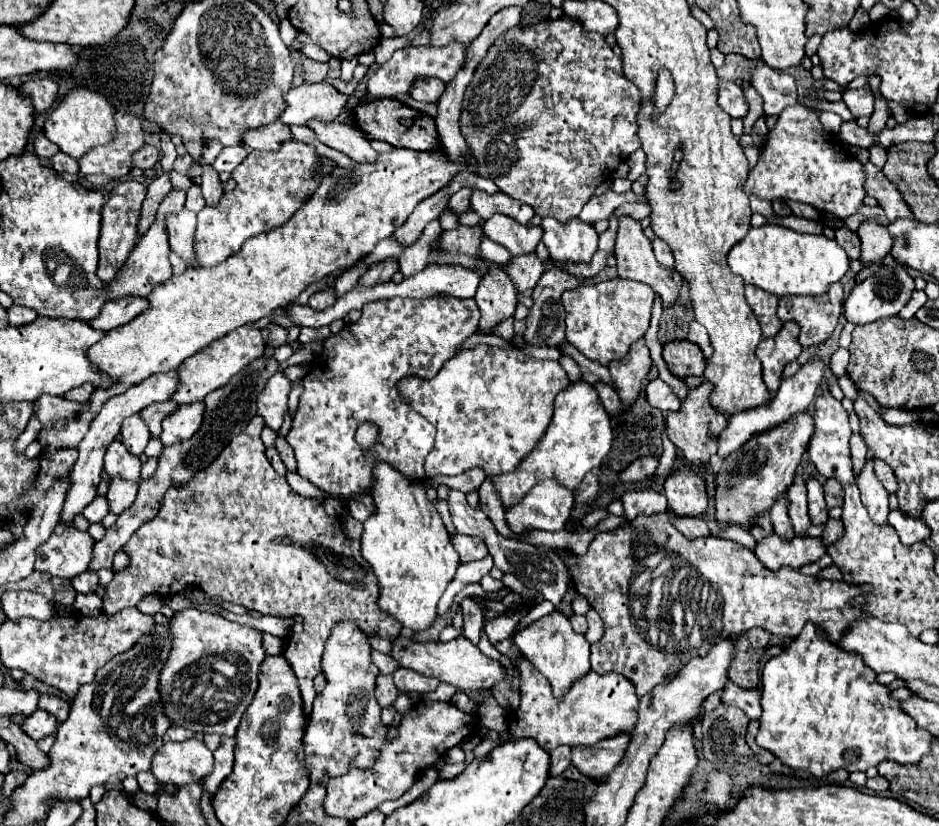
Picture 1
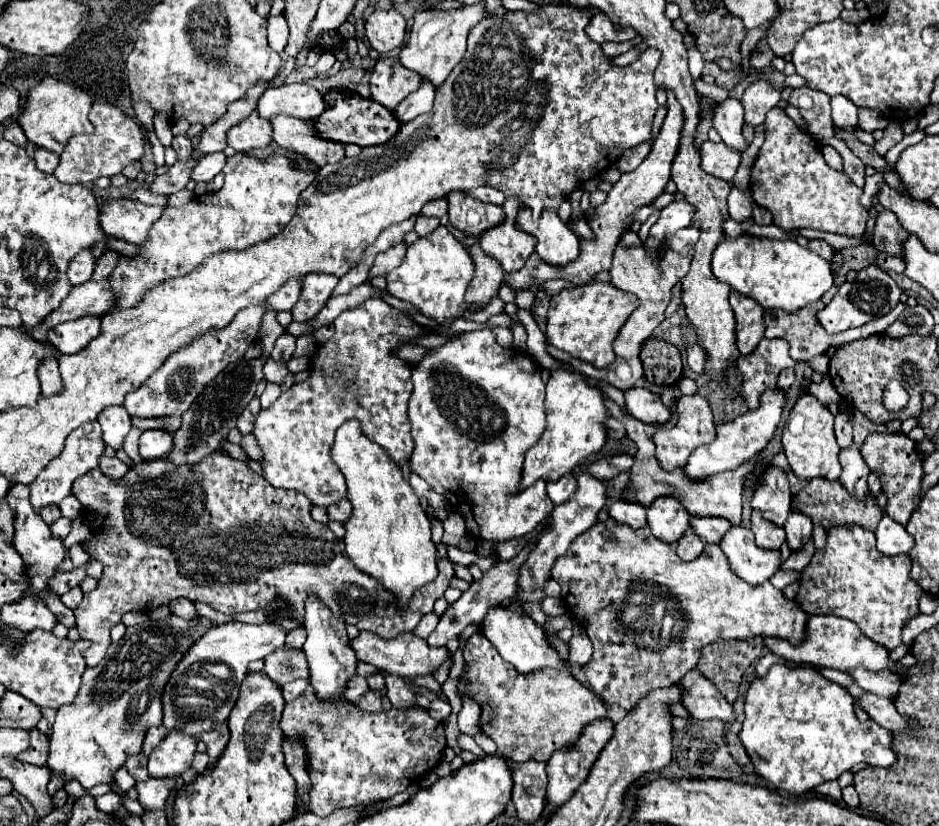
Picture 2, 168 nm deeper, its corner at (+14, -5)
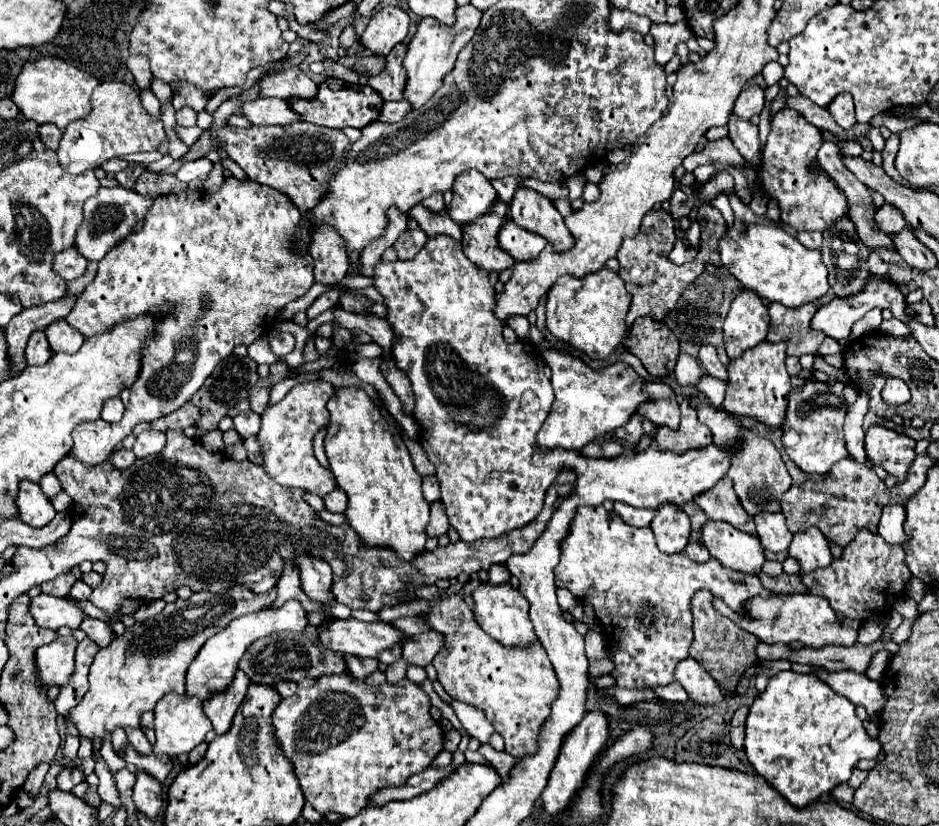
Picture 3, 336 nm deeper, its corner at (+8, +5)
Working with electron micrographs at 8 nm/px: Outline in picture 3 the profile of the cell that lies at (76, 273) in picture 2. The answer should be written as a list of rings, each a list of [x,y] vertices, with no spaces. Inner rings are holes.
[[[72,247],[72,249],[66,249],[64,253],[58,253],[54,265],[56,265],[56,273],[60,273],[60,277],[64,277],[66,281],[68,279],[74,281],[74,279],[78,279],[78,277],[84,275],[88,259],[84,259],[78,253],[78,249]]]

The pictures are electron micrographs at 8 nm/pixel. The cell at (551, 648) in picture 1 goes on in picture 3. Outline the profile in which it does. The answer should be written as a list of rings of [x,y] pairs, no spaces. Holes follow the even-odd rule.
[[[482,583],[472,593],[472,597],[476,601],[476,607],[474,607],[476,621],[498,643],[506,647],[528,647],[538,639],[528,615],[528,601],[516,589],[512,589],[512,585],[484,585]]]

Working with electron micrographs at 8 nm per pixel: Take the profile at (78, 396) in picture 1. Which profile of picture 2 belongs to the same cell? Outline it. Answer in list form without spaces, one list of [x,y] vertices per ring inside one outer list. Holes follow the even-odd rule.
[[[54,355],[46,357],[40,363],[38,379],[40,379],[40,387],[42,387],[44,397],[50,397],[62,389],[62,381],[60,381],[60,373],[58,373],[58,359]]]

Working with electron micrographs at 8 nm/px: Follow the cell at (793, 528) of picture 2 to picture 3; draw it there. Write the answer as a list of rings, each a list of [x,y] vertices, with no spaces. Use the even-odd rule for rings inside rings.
[[[810,527],[806,531],[796,533],[792,543],[790,543],[788,553],[790,553],[790,557],[800,561],[800,565],[802,565],[800,571],[802,573],[818,569],[818,567],[826,567],[832,561],[828,541],[820,533],[818,527]]]

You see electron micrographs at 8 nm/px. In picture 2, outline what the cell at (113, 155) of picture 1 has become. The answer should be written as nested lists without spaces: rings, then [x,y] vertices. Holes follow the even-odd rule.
[[[94,103],[90,109],[88,119],[94,125],[94,133],[84,133],[84,135],[74,135],[62,155],[60,155],[60,165],[54,171],[54,177],[60,179],[62,183],[94,183],[98,177],[112,177],[118,175],[128,163],[140,161],[144,155],[146,147],[146,137],[142,127],[128,115],[124,115],[118,107],[108,105],[108,103]]]

